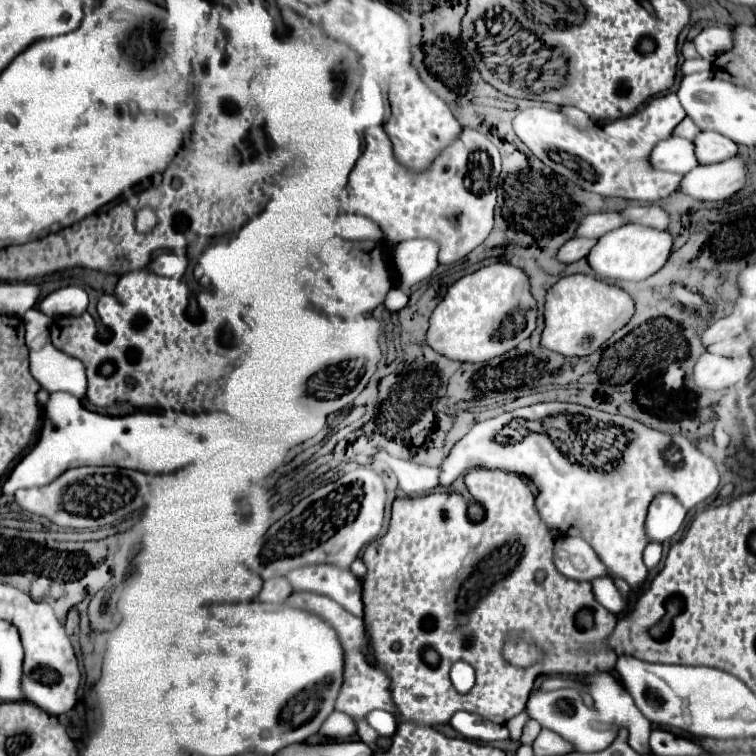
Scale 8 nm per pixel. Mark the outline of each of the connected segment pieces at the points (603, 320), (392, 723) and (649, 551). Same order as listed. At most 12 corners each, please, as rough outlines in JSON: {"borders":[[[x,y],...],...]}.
{"borders":[[[588,274],[546,294],[542,346],[588,356],[634,316],[622,288]],[[374,710],[366,716],[380,736],[396,732],[396,718],[390,712]],[[662,544],[646,546],[646,564],[654,568],[662,558]]]}

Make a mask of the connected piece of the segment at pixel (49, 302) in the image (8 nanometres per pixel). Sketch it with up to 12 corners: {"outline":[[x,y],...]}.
{"outline":[[66,286],[40,302],[46,316],[82,314],[88,294]]}

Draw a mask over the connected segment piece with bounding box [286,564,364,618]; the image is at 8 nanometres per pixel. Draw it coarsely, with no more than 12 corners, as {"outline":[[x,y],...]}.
{"outline":[[332,564],[296,568],[286,578],[296,592],[330,596],[364,616],[362,582]]}

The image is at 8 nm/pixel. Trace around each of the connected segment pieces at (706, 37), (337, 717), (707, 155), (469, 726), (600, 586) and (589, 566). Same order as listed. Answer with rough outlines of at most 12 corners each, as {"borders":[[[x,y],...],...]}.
{"borders":[[[706,28],[694,38],[704,60],[732,48],[732,28]],[[332,712],[320,728],[326,738],[350,738],[356,726],[348,714]],[[700,132],[694,146],[700,164],[732,158],[738,144],[718,132]],[[476,714],[450,720],[462,736],[482,742],[508,739],[508,728]],[[608,578],[592,580],[596,600],[618,615],[630,608],[628,599]],[[580,536],[556,540],[554,564],[572,580],[610,576]]]}

